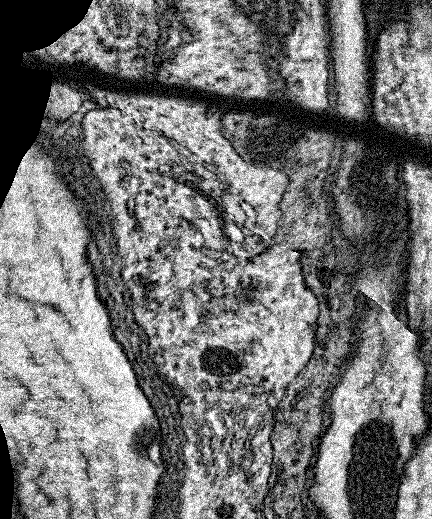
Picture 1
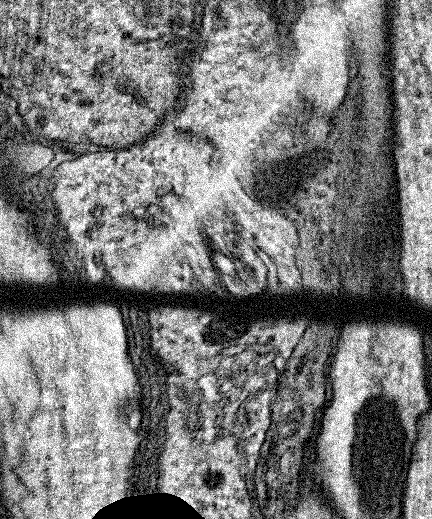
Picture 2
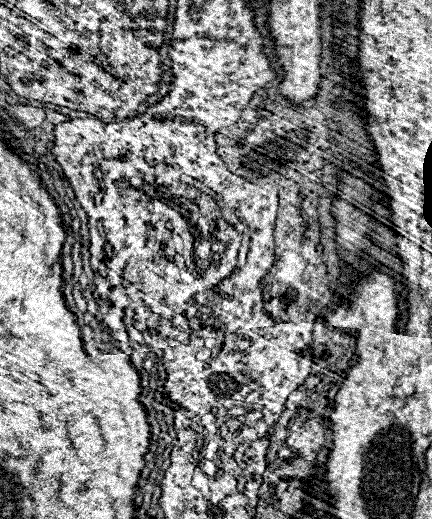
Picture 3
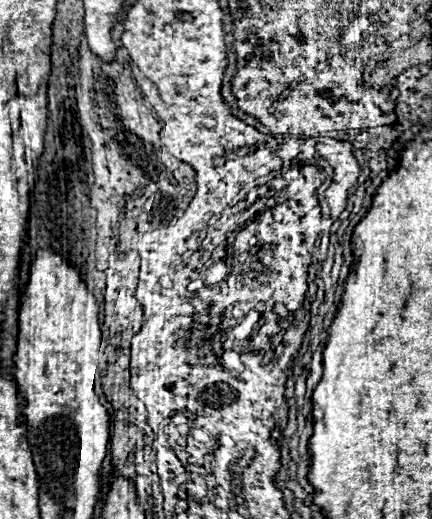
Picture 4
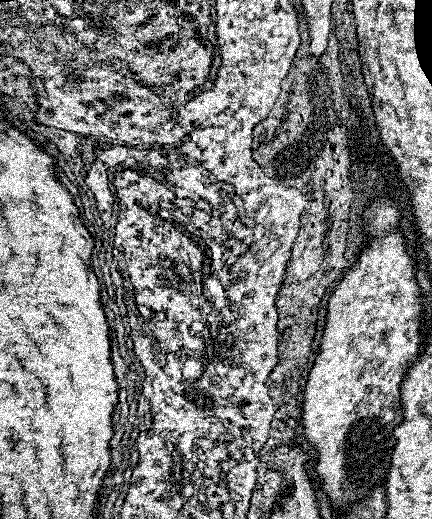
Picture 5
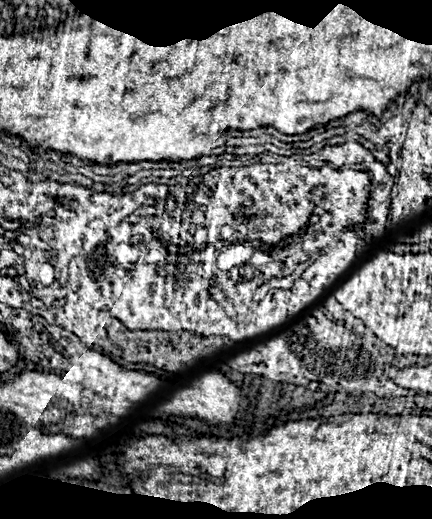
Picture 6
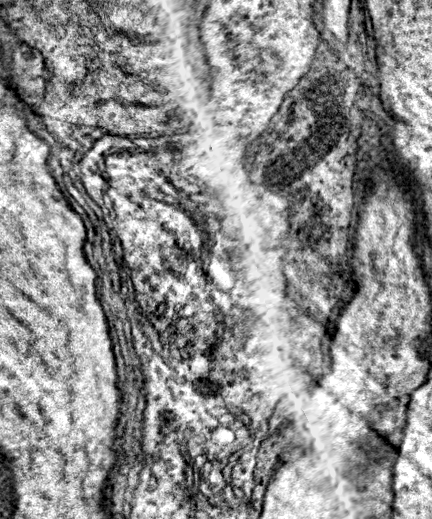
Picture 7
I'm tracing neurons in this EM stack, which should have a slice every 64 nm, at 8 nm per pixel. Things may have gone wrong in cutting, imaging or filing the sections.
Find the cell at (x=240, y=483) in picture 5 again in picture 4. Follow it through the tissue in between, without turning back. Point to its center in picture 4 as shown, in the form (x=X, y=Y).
(x=165, y=460)

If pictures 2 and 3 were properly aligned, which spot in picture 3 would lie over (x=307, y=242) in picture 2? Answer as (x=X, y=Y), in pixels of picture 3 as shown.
(x=285, y=202)

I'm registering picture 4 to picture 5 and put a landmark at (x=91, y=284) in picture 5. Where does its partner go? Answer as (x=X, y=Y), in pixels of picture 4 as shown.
(x=350, y=288)

